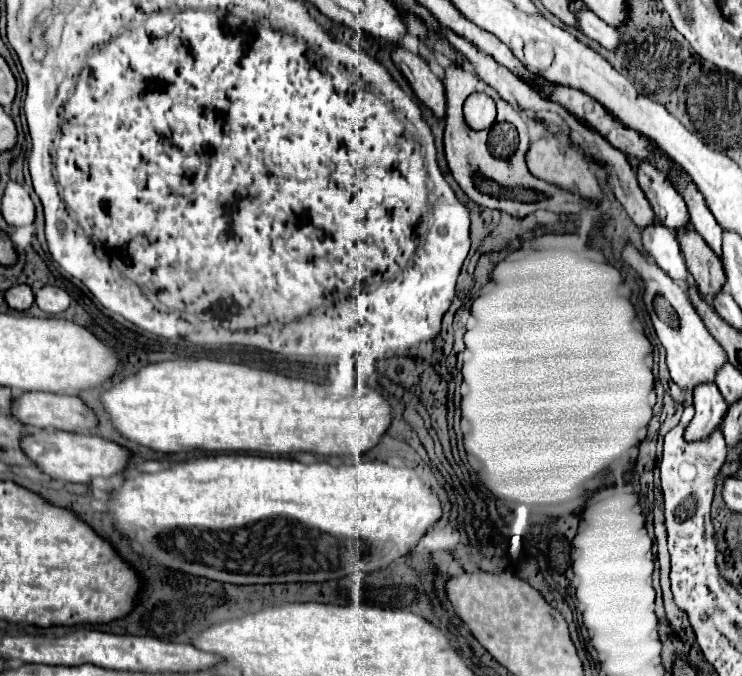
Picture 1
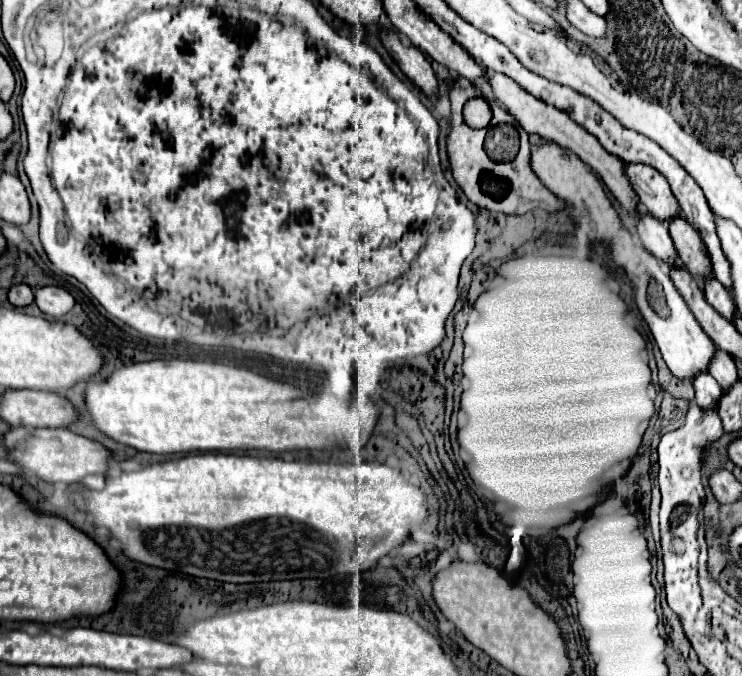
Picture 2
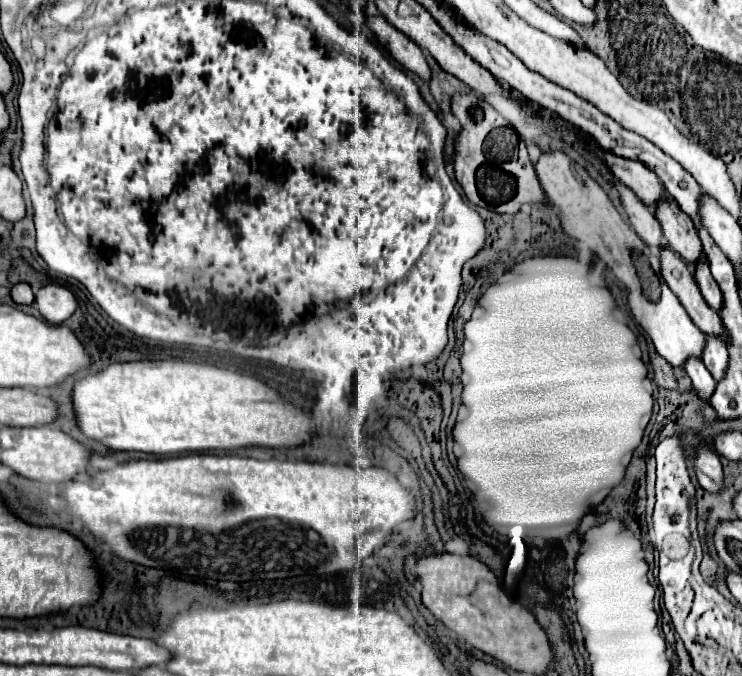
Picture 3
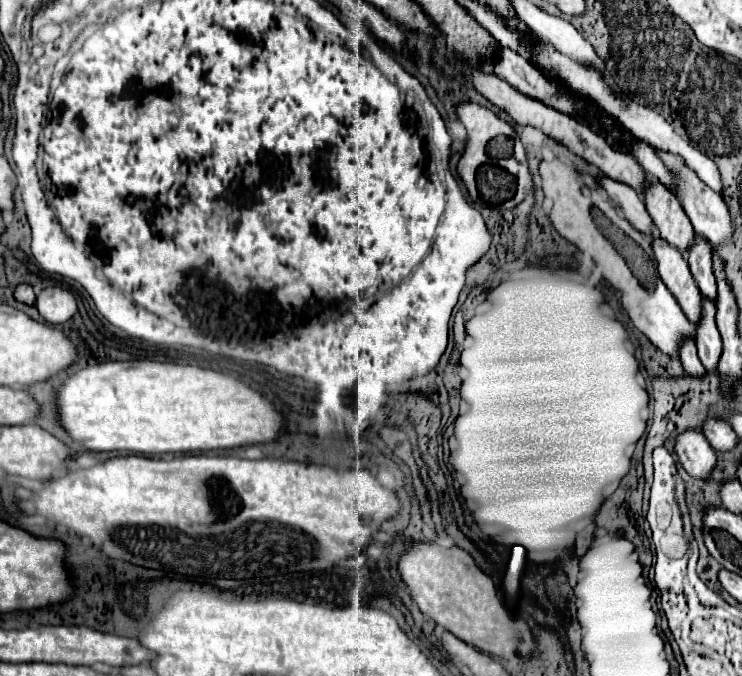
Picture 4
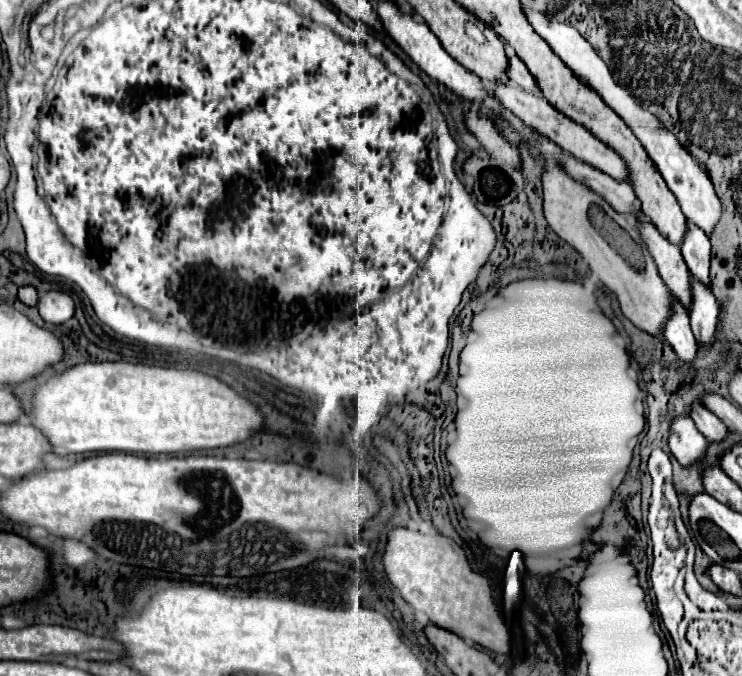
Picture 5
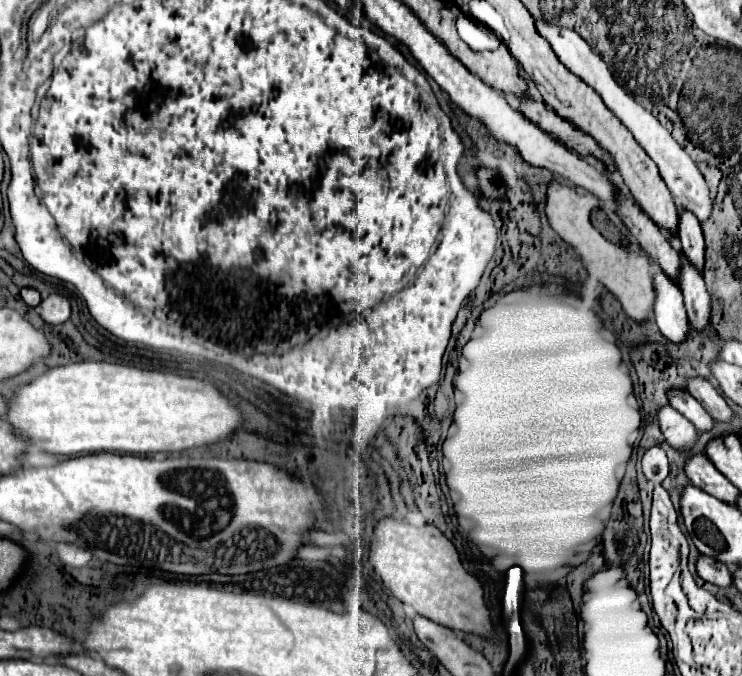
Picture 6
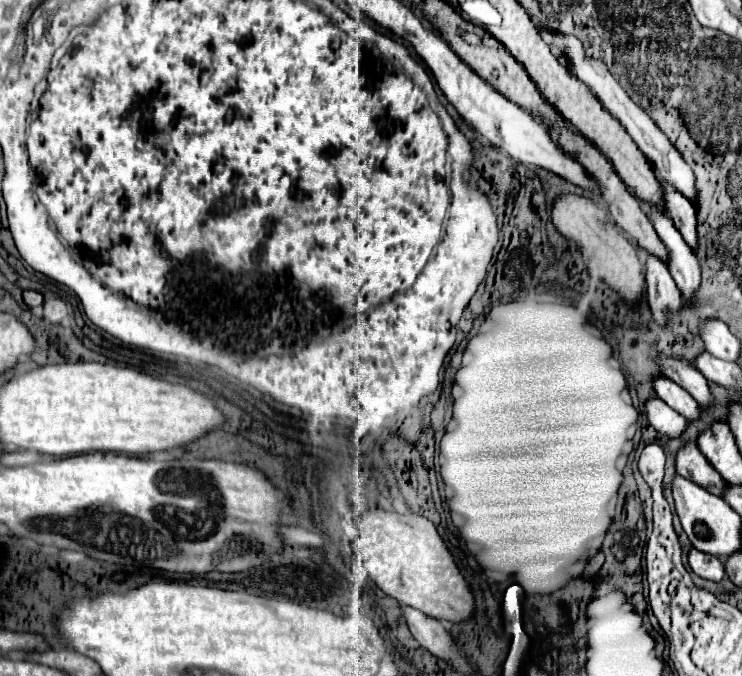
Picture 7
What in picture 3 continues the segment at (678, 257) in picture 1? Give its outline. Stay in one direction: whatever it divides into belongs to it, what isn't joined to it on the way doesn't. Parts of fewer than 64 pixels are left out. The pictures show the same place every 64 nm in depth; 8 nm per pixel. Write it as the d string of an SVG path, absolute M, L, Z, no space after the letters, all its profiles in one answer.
M620 184L620 188L616 188L622 206L626 208L626 214L630 216L630 224L636 230L636 234L650 246L650 248L664 248L666 240L662 234L662 226L656 220L656 216L652 212L648 212L648 208L644 208L644 204L640 204L640 200L636 200L636 194L626 188L624 184Z

